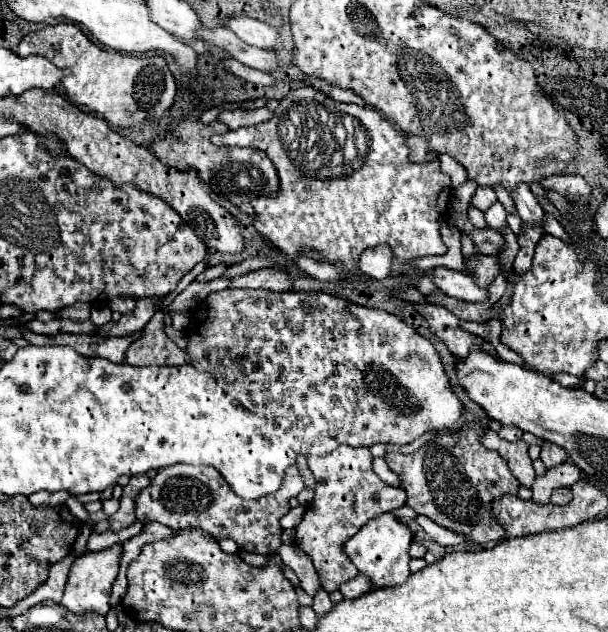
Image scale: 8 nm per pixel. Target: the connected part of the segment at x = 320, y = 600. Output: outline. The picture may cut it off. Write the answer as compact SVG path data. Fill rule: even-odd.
M319 589L317 595L313 597L313 611L315 611L317 615L325 615L327 611L331 611L331 607L333 607L333 603L331 603L327 591L325 591L325 589Z

